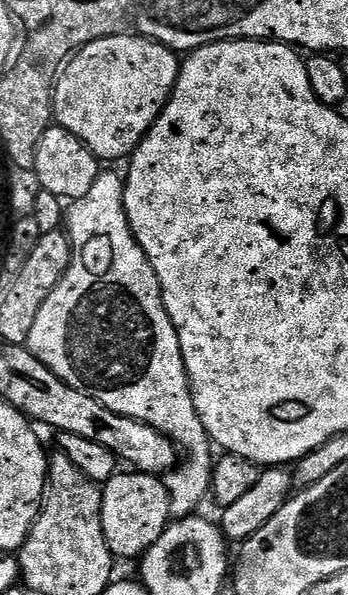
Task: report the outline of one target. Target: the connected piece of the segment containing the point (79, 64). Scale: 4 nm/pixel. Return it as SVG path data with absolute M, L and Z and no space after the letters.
M122 32L95 40L77 51L65 63L53 88L53 117L56 125L62 126L75 136L102 163L128 159L137 145L144 140L155 120L169 103L171 92L181 71L178 55L162 42Z

